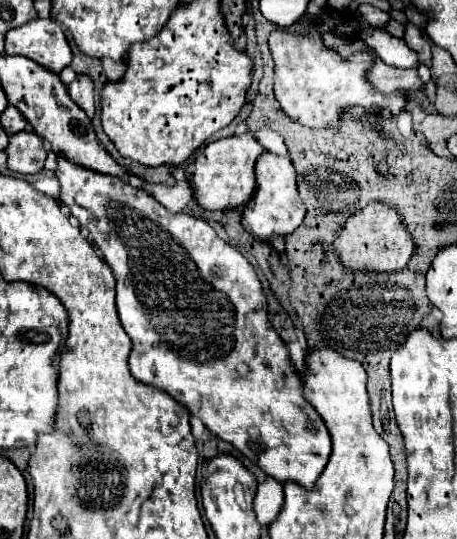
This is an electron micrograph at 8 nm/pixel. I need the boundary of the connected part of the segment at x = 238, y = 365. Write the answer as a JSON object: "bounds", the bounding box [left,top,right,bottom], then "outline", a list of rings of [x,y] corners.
{"bounds":[56,157,332,489],"outline":[[[58,157],[56,177],[58,177],[60,187],[62,187],[60,201],[70,209],[70,213],[80,221],[80,225],[90,231],[90,239],[104,251],[104,261],[114,269],[118,315],[120,315],[120,321],[122,321],[122,327],[124,327],[126,335],[132,339],[132,351],[130,351],[130,357],[128,357],[128,367],[130,367],[132,377],[136,381],[140,381],[140,383],[146,383],[146,385],[152,385],[156,389],[166,391],[180,405],[184,405],[194,417],[198,417],[214,435],[218,435],[220,439],[232,443],[242,455],[252,459],[266,475],[278,479],[280,483],[296,481],[298,485],[302,485],[306,489],[314,487],[314,481],[318,479],[318,475],[322,473],[322,469],[328,463],[332,441],[330,441],[330,435],[326,431],[324,421],[312,409],[312,405],[308,405],[308,401],[304,399],[304,395],[302,395],[302,379],[296,373],[280,335],[274,331],[274,327],[268,321],[266,295],[262,291],[262,283],[256,277],[254,267],[244,259],[244,255],[240,251],[236,251],[226,241],[222,241],[204,219],[198,219],[198,217],[186,215],[186,213],[172,215],[150,193],[138,191],[132,185],[128,185],[128,183],[116,179],[116,177],[92,173],[90,169],[84,169],[80,165],[72,165],[64,157]]]}

